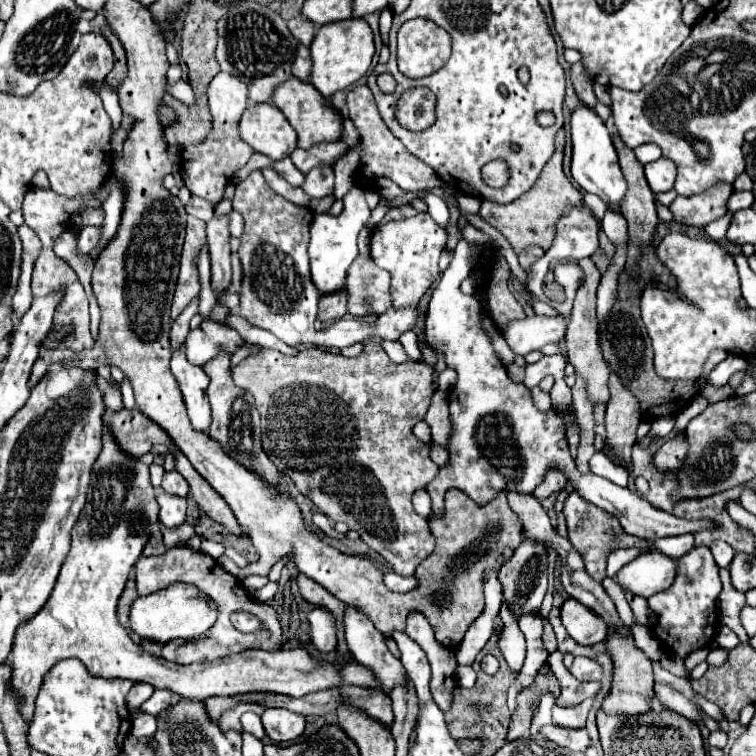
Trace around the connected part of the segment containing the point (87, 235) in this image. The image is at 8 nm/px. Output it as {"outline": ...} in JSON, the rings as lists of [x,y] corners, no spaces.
{"outline":[[[88,226],[88,228],[80,230],[76,250],[78,250],[80,254],[88,254],[88,252],[98,244],[98,238],[100,238],[100,230],[98,230],[96,226]]]}

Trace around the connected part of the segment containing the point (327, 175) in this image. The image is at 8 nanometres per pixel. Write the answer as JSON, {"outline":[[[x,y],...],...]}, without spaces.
{"outline":[[[318,166],[305,175],[302,188],[308,190],[312,198],[323,198],[334,192],[335,174],[332,166]]]}

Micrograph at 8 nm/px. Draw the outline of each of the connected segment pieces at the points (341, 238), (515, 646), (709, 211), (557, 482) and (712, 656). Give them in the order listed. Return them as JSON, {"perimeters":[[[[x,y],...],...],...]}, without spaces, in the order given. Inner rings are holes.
{"perimeters":[[[[354,186],[344,198],[344,212],[340,216],[330,216],[330,214],[316,214],[312,228],[310,228],[310,278],[318,290],[320,296],[324,294],[334,294],[346,290],[346,272],[354,258],[358,256],[358,246],[356,238],[358,232],[364,228],[366,220],[370,218],[370,208],[364,200],[364,190]]],[[[502,602],[502,620],[505,625],[504,632],[500,636],[500,652],[504,654],[504,660],[508,662],[512,672],[520,672],[526,656],[526,640],[520,632],[508,602]]],[[[716,182],[712,188],[704,190],[702,194],[696,194],[694,198],[678,196],[674,200],[674,206],[670,206],[670,212],[674,214],[674,220],[678,224],[702,228],[726,214],[728,210],[726,204],[732,192],[734,192],[732,184]]],[[[550,470],[550,474],[546,474],[544,482],[534,490],[534,496],[536,496],[538,500],[544,500],[544,498],[548,498],[550,494],[560,492],[564,486],[566,486],[566,476],[564,476],[560,470]]],[[[718,648],[718,650],[710,650],[710,652],[708,652],[706,662],[708,662],[710,666],[722,666],[722,664],[726,662],[726,658],[728,658],[728,652],[726,652],[724,648]]]]}

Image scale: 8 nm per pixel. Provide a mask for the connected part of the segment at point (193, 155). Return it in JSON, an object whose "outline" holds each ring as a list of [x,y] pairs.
{"outline":[[[220,72],[208,84],[208,108],[212,114],[212,130],[206,136],[206,140],[202,140],[196,146],[186,146],[182,150],[182,164],[180,164],[186,188],[194,196],[200,196],[204,200],[218,204],[222,200],[228,180],[254,154],[254,150],[250,150],[250,146],[246,146],[246,142],[242,142],[242,138],[238,138],[238,118],[242,116],[246,106],[248,106],[246,84],[238,78],[234,78],[232,74]]]}

